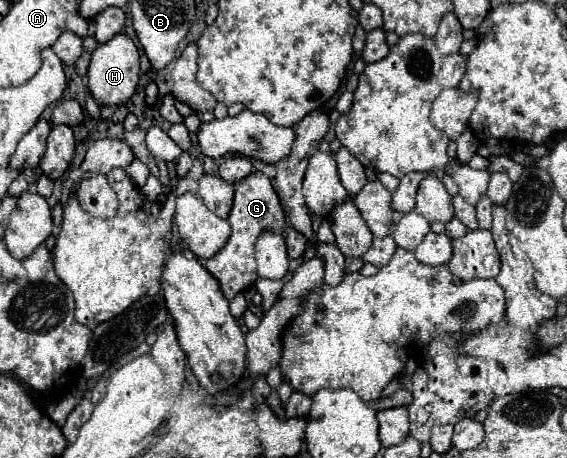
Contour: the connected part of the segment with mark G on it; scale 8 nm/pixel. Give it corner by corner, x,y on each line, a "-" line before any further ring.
251,172
249,176
245,176
243,180
235,184
235,202
229,214
229,224
233,228
231,238
215,256
211,256
205,262
205,268
219,280
221,290
227,296
227,300
233,300
239,292
253,286
253,282
257,280
257,266
255,266
255,256
253,256
257,238
265,230
281,234
285,226
285,212
281,208
281,200
271,180
265,174

